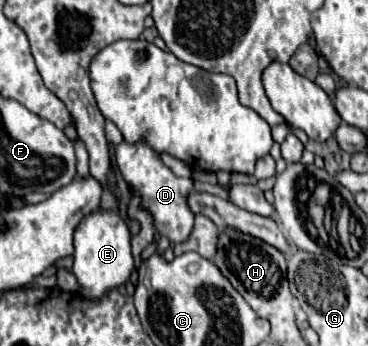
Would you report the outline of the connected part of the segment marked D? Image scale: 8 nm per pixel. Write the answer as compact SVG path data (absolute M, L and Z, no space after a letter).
M123 141L121 145L115 147L115 159L117 159L121 177L133 189L133 193L141 197L141 207L153 215L155 231L161 237L167 237L171 243L187 241L193 231L193 221L195 221L195 213L187 207L187 199L195 191L193 179L181 179L173 175L173 171L163 165L159 153L145 143L125 143Z

